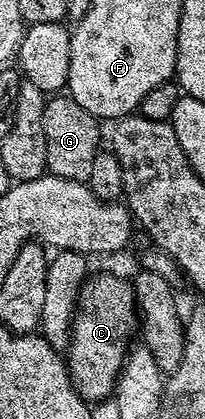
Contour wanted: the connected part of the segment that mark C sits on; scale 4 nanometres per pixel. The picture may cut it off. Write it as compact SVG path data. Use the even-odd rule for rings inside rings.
M97 275L86 278L83 286L83 302L79 307L79 314L72 324L71 338L67 344L67 362L69 376L73 379L73 386L78 394L86 401L105 401L114 394L117 379L120 377L121 367L131 347L129 338L134 338L135 328L139 323L137 298L128 278L120 279L117 275Z

